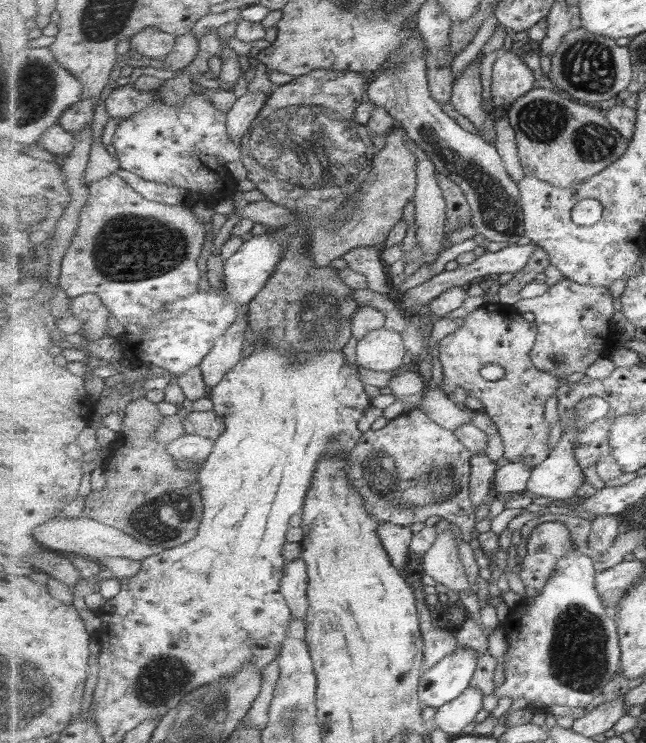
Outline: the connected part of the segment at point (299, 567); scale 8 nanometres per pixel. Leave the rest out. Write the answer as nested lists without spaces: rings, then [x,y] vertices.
[[[302,558],[288,561],[283,572],[281,594],[287,600],[294,618],[305,620],[309,610],[307,563]]]

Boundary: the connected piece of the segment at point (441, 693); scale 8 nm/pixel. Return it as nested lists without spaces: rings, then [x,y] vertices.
[[[459,644],[455,653],[427,669],[421,677],[420,699],[436,709],[454,701],[472,686],[477,655],[471,646]]]

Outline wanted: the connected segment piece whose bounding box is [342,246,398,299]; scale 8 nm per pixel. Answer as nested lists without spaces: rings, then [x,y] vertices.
[[[357,247],[342,258],[348,268],[366,277],[369,290],[385,294],[390,299],[398,297],[394,289],[398,280],[389,275],[388,266],[381,259],[381,247]]]

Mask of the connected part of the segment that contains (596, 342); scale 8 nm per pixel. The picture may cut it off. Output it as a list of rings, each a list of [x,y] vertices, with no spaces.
[[[564,277],[559,284],[551,286],[549,292],[545,292],[543,296],[522,299],[515,303],[514,307],[521,313],[532,312],[535,315],[534,323],[537,325],[538,335],[531,358],[541,370],[556,376],[563,377],[573,372],[585,373],[591,363],[609,356],[610,351],[617,348],[618,330],[615,329],[613,322],[615,306],[608,287],[584,285]]]

